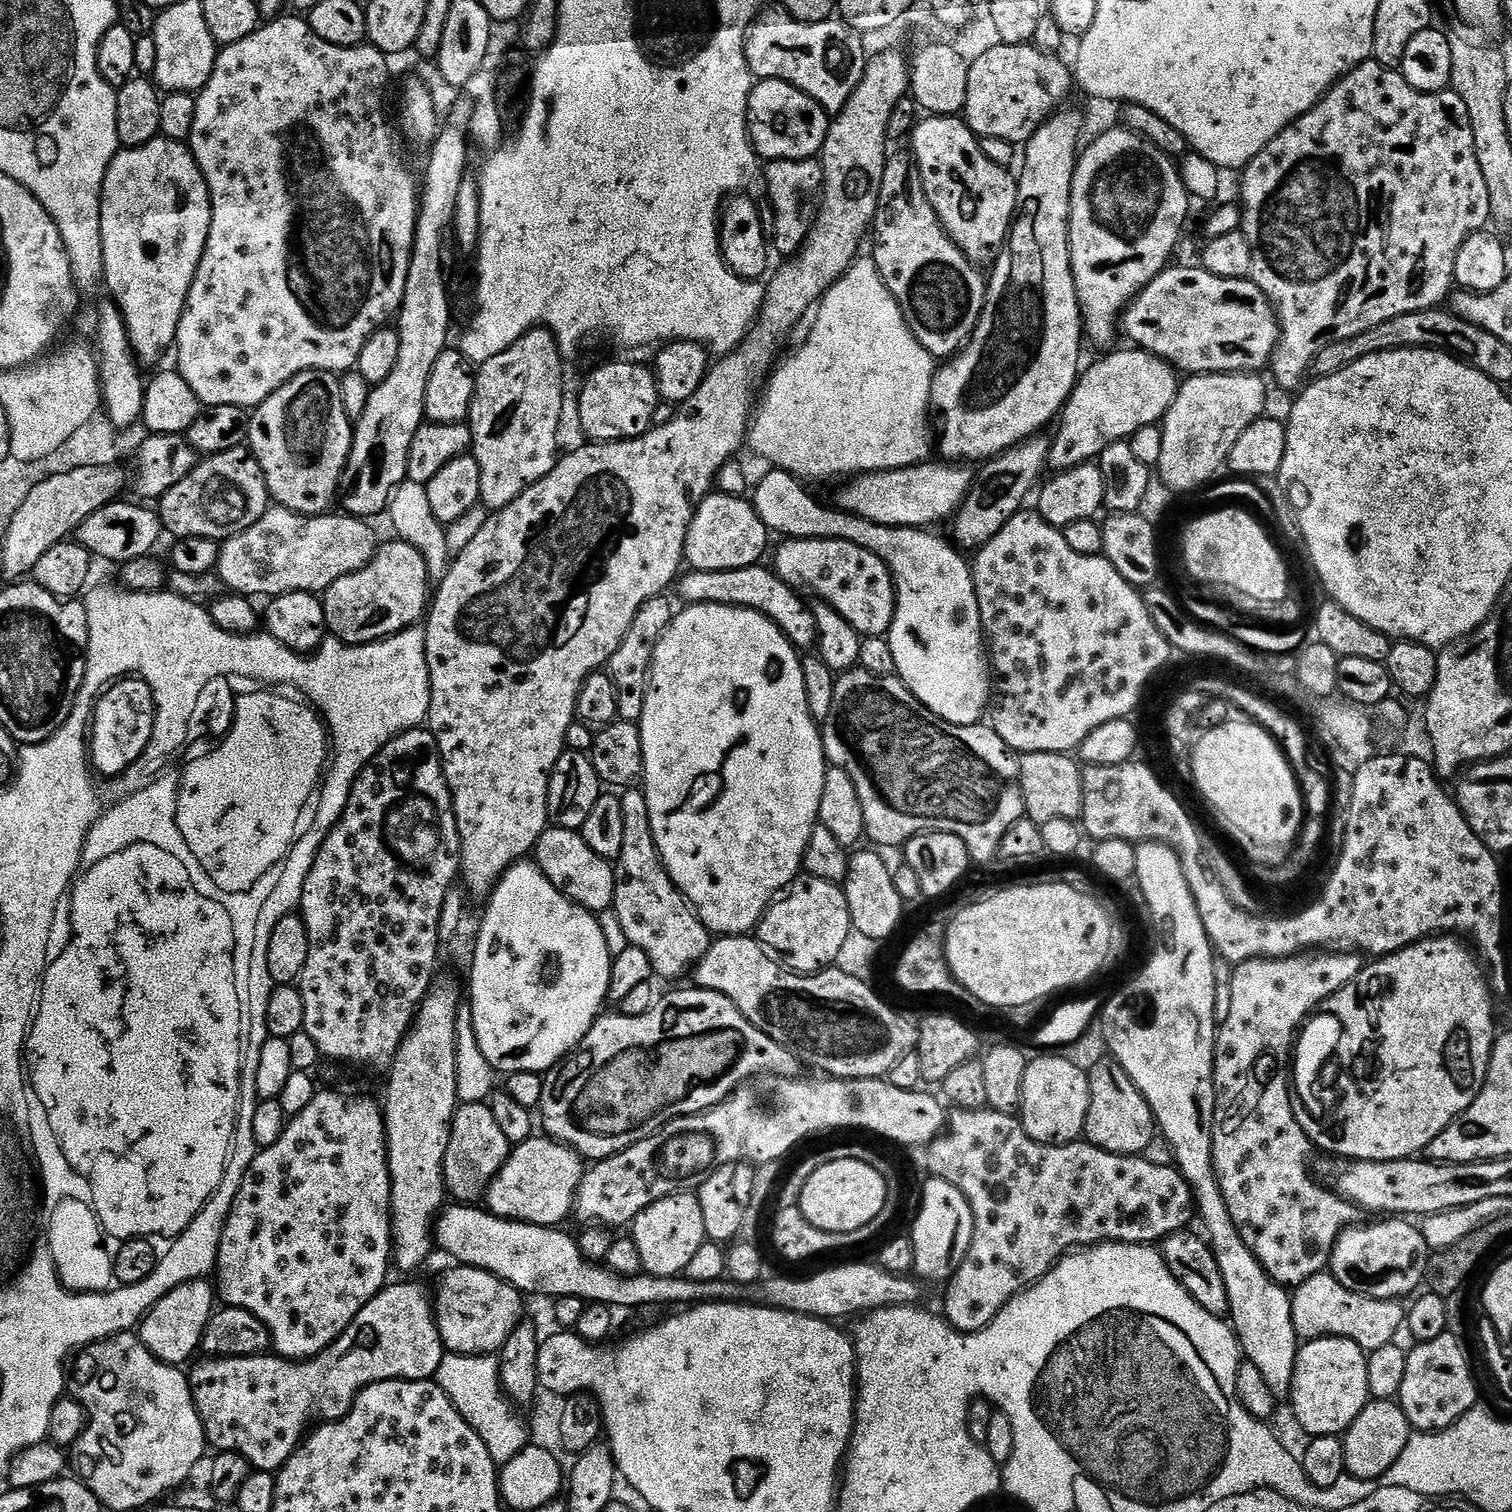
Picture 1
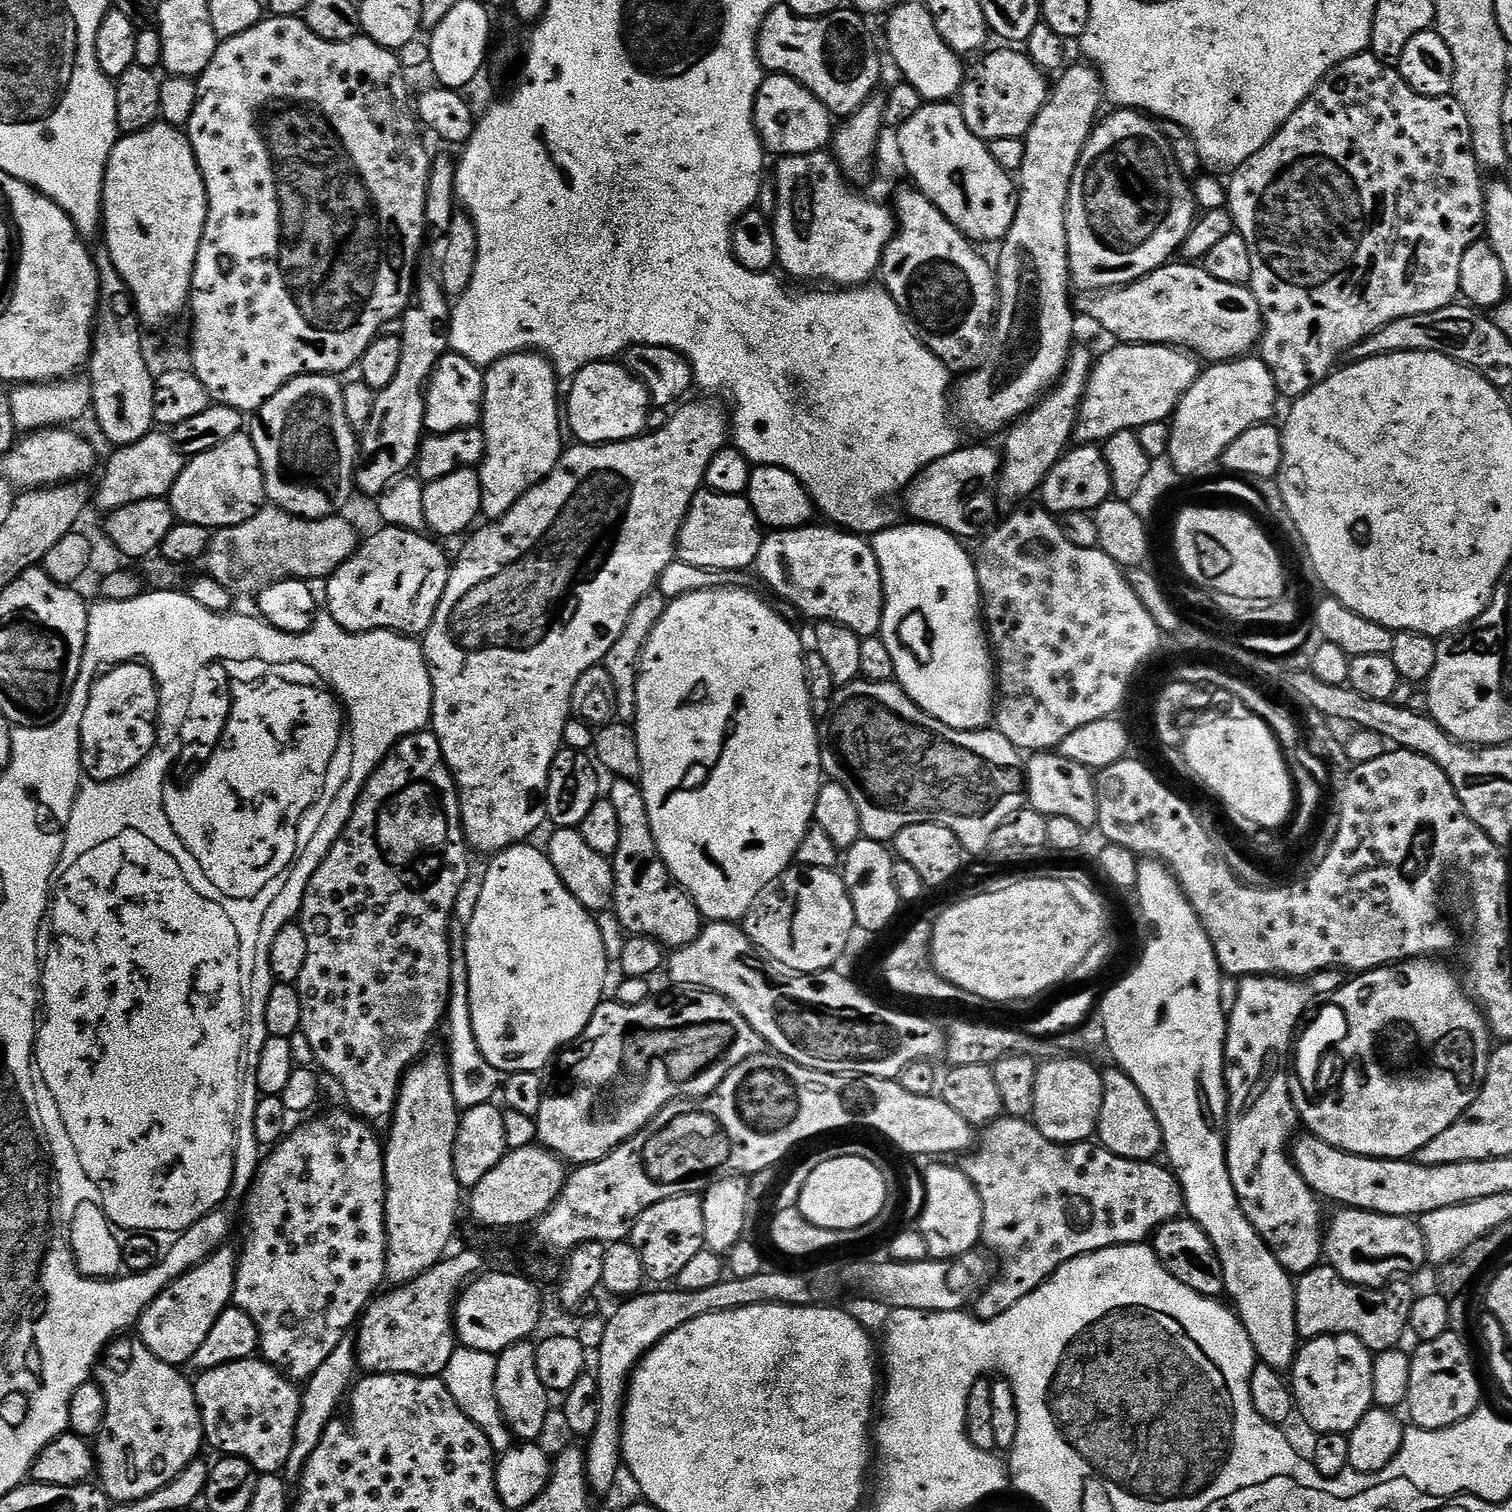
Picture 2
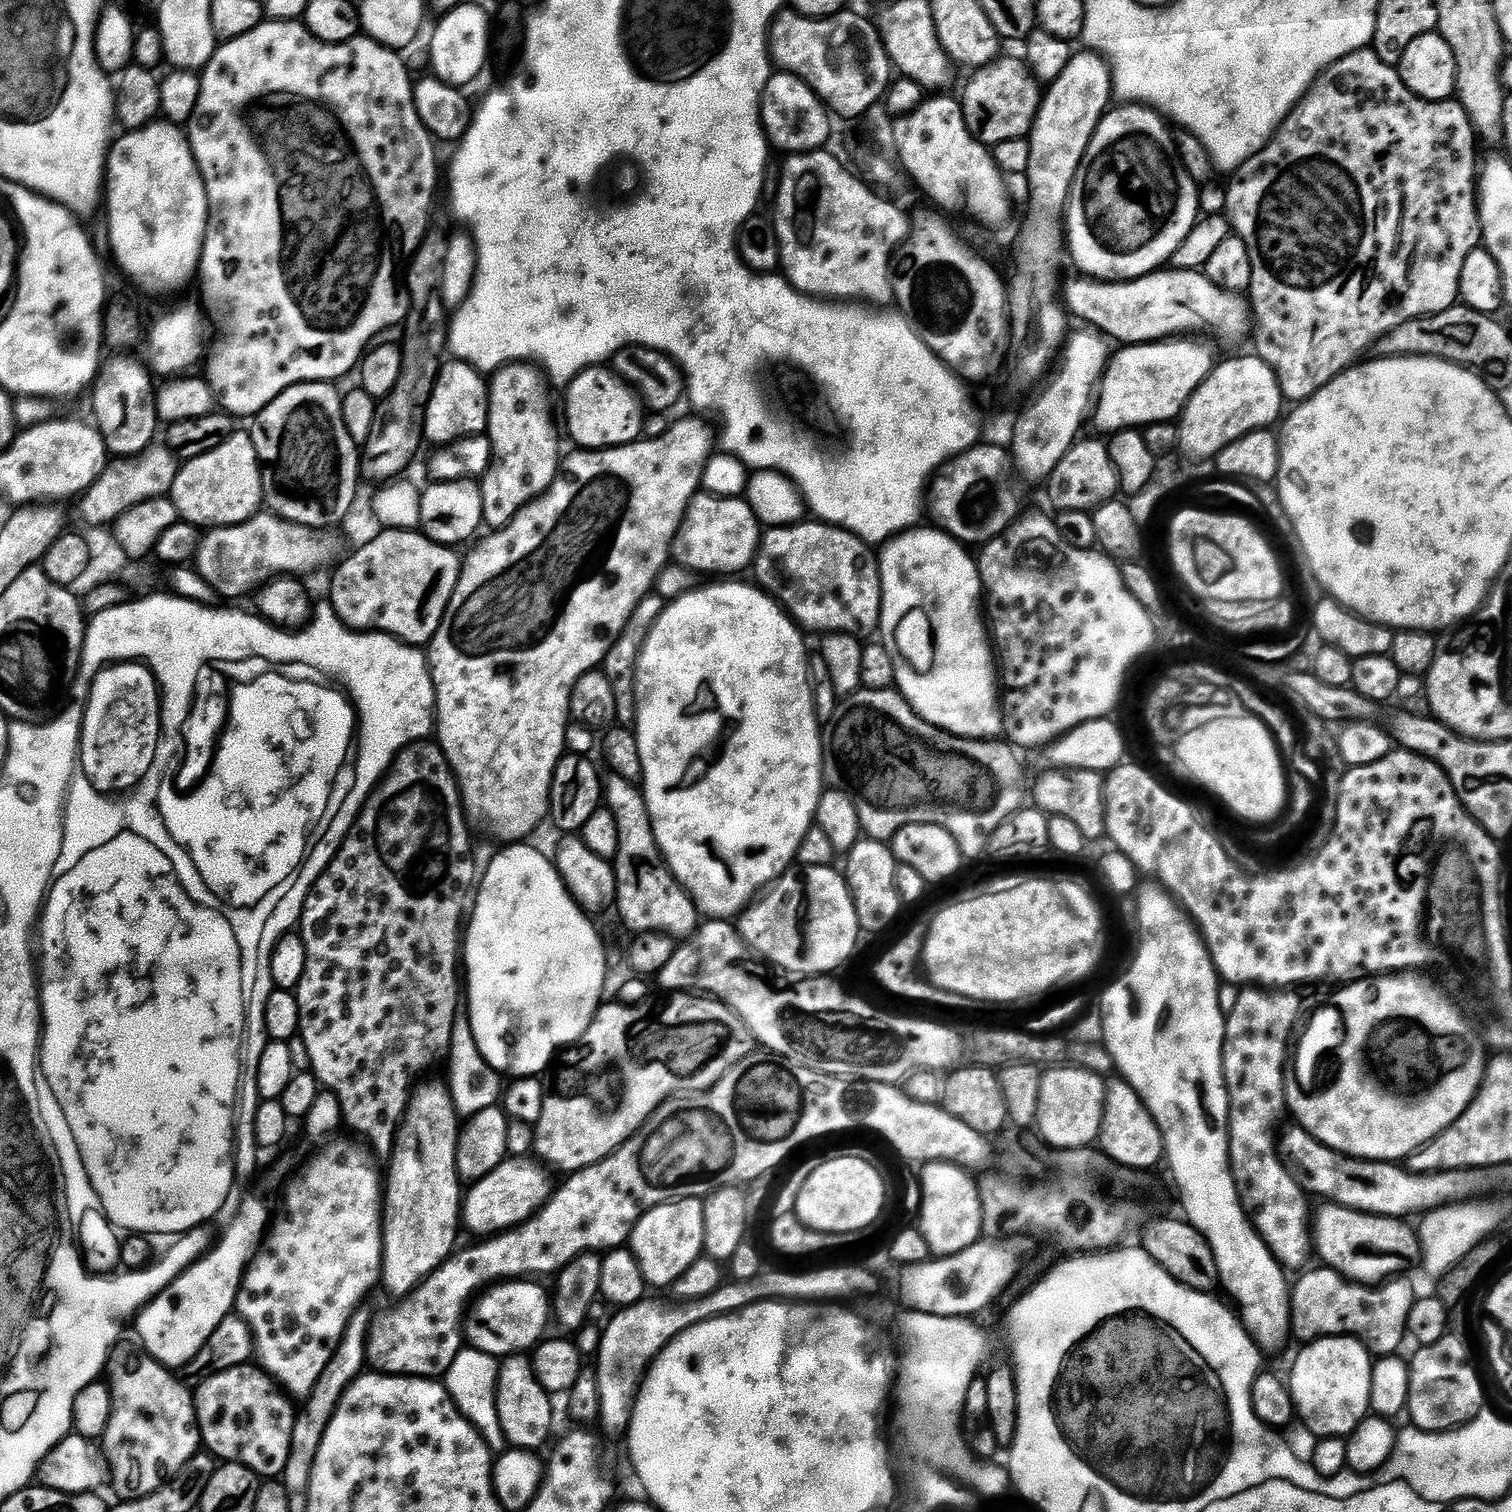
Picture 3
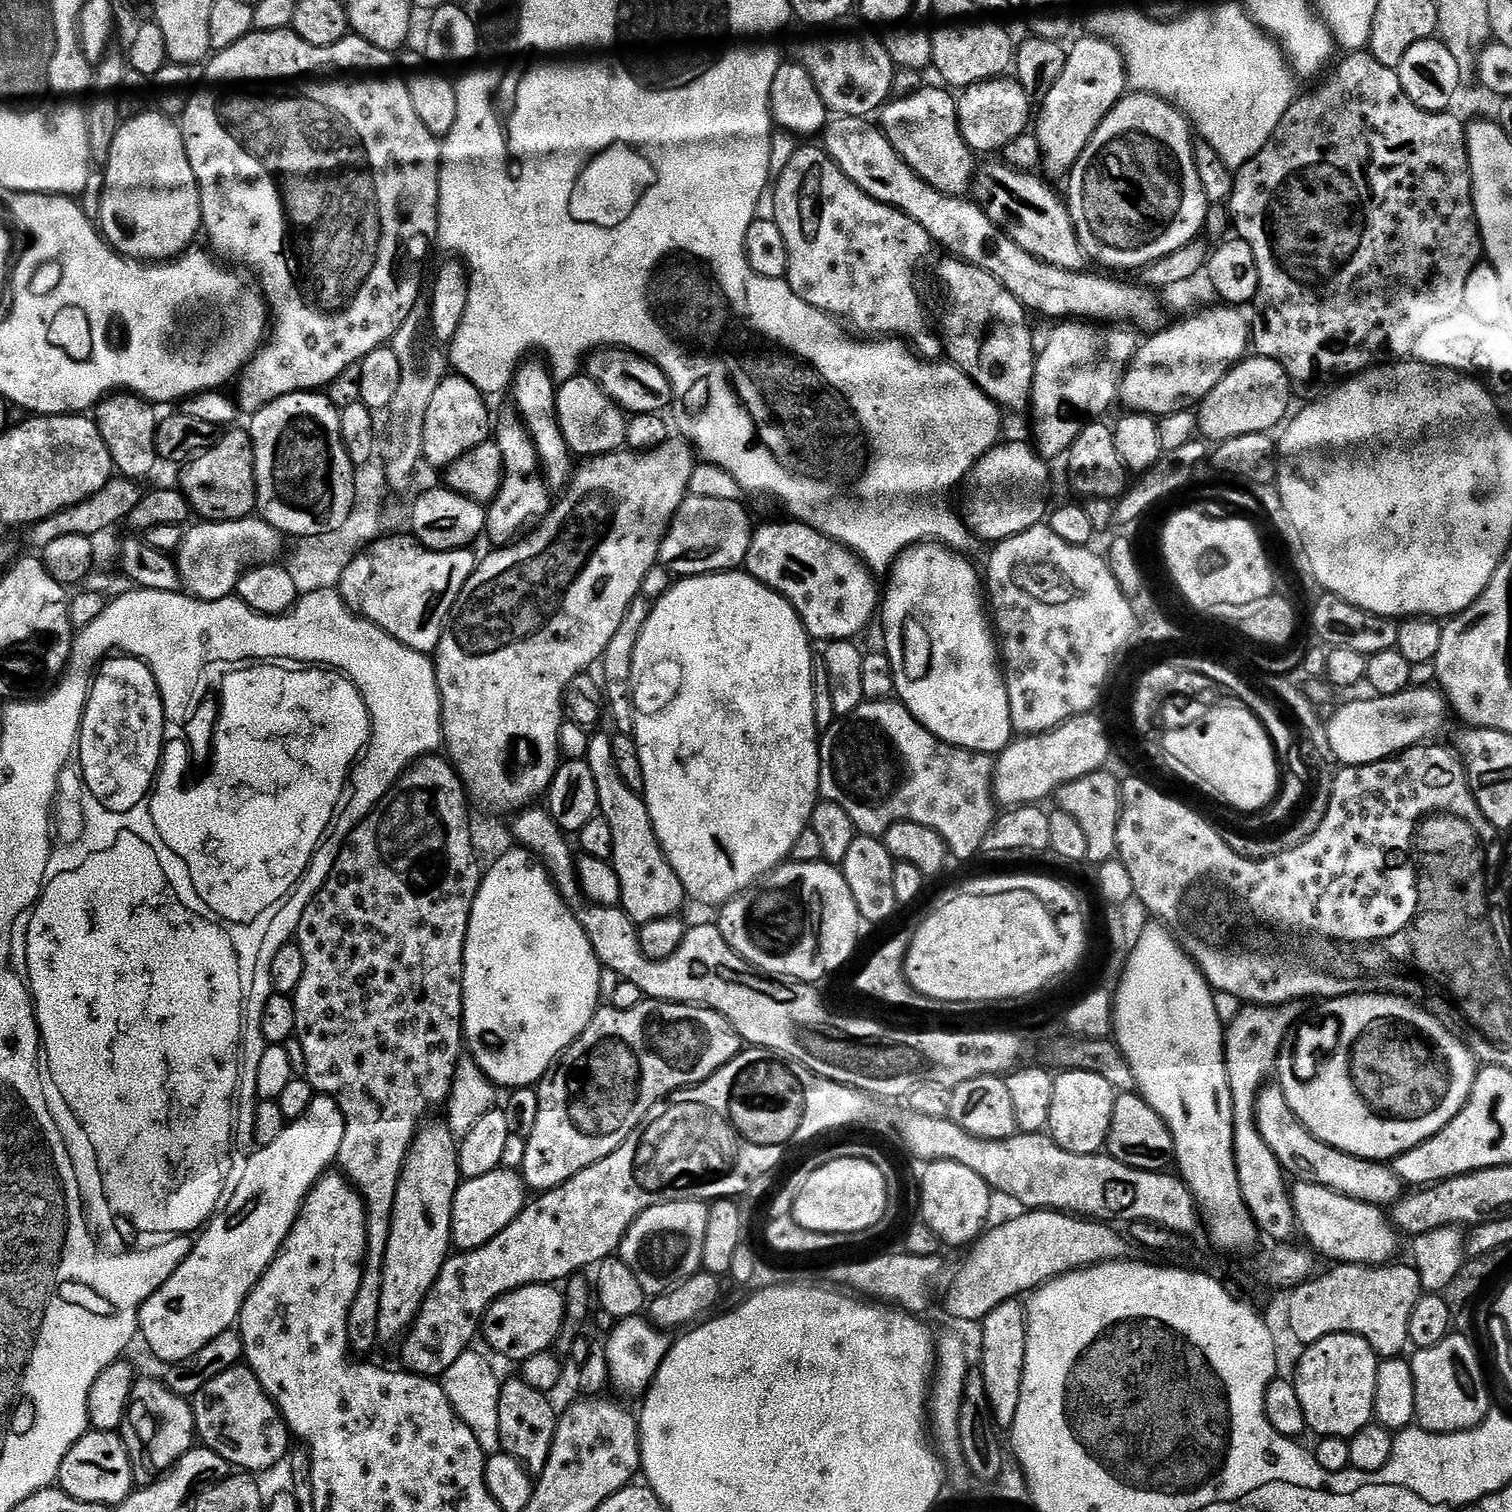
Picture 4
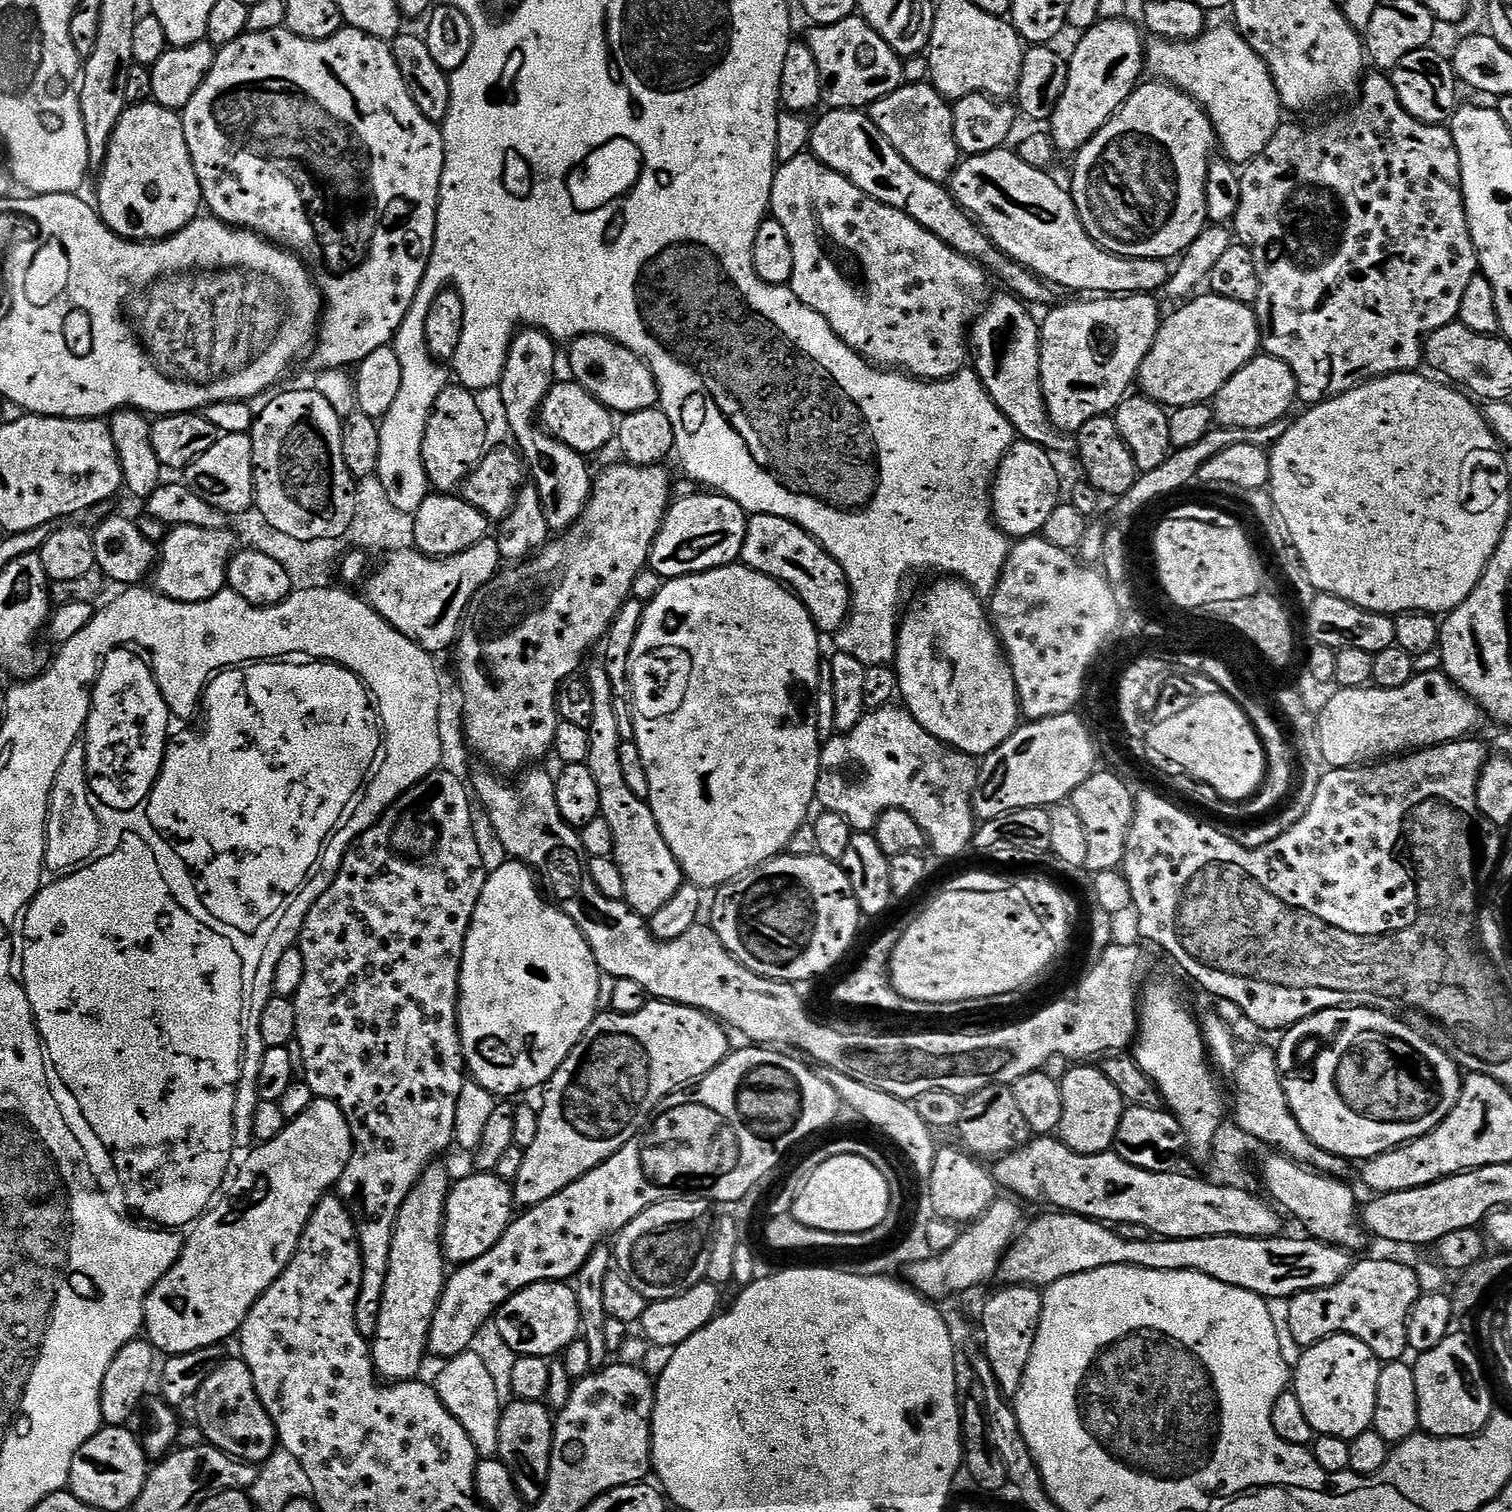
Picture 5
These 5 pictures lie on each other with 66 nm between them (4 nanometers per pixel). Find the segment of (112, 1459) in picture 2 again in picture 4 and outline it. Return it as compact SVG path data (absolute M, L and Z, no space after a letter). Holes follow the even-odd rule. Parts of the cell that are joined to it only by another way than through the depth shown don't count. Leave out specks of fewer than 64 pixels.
M137 1379L132 1385L132 1397L128 1403L128 1413L124 1416L122 1435L130 1454L133 1481L140 1486L151 1484L194 1447L197 1434L191 1403L185 1397L171 1392L163 1379Z

